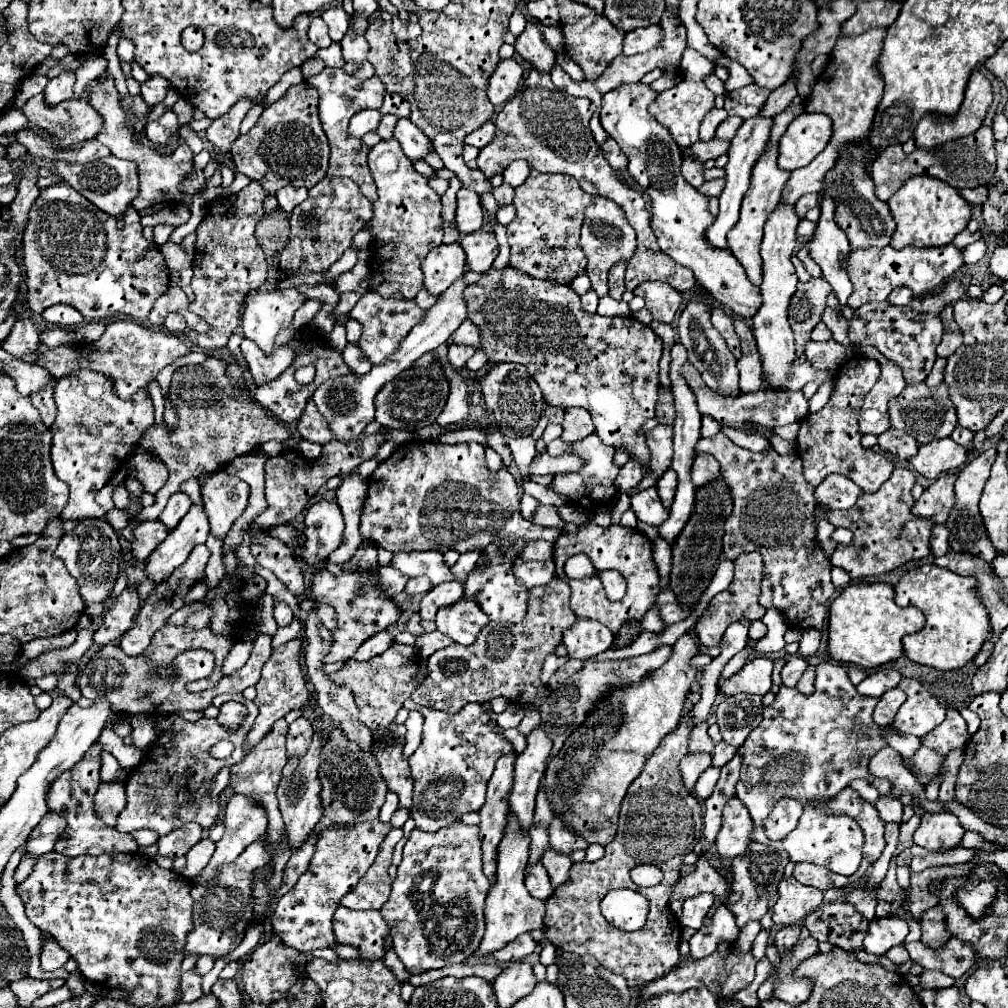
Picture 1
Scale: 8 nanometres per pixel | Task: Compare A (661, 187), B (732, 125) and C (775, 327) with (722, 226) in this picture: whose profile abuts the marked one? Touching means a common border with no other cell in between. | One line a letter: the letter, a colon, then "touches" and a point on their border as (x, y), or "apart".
A: touches (707, 241)
B: touches (737, 130)
C: apart

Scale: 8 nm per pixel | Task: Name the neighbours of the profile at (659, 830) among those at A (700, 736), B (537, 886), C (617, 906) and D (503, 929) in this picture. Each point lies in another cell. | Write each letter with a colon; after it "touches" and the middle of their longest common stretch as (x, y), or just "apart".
A: touches (688, 739)
B: touches (550, 895)
C: touches (618, 927)
D: touches (544, 914)

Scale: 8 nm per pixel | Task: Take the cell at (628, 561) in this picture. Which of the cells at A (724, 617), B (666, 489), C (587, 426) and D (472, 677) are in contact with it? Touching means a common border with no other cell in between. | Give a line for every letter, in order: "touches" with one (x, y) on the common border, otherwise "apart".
A: apart
B: apart
C: apart
D: touches (569, 596)

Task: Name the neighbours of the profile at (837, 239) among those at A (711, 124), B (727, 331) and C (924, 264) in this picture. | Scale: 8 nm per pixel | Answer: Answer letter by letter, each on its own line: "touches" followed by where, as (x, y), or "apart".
A: apart
B: apart
C: touches (847, 275)

